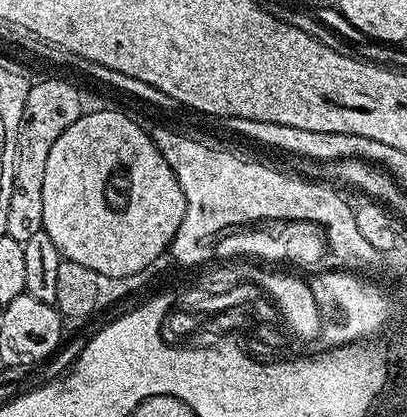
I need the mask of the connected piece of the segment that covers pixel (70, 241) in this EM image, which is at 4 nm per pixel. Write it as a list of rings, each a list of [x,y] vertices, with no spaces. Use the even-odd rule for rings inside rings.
[[[88,109],[61,132],[45,164],[43,199],[43,230],[57,244],[60,255],[66,261],[85,264],[93,272],[105,272],[105,276],[114,278],[143,274],[146,266],[153,265],[162,254],[164,257],[185,216],[185,196],[173,168],[155,147],[150,133],[119,110]]]

